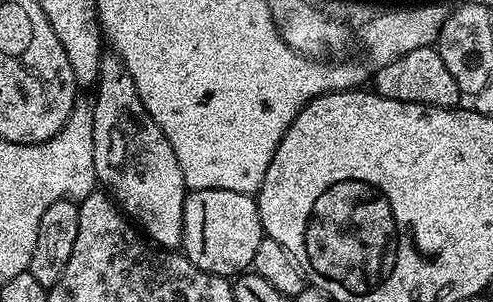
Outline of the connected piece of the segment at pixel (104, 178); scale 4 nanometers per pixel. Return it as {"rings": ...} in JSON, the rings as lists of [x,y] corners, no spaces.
{"rings":[[[115,53],[102,56],[100,73],[96,81],[97,95],[92,102],[93,117],[93,162],[98,182],[105,188],[122,212],[131,218],[140,230],[156,245],[163,249],[175,249],[181,244],[183,205],[187,188],[175,151],[154,118],[147,113],[145,100],[139,97],[135,81],[129,79],[123,70],[122,60]]]}

